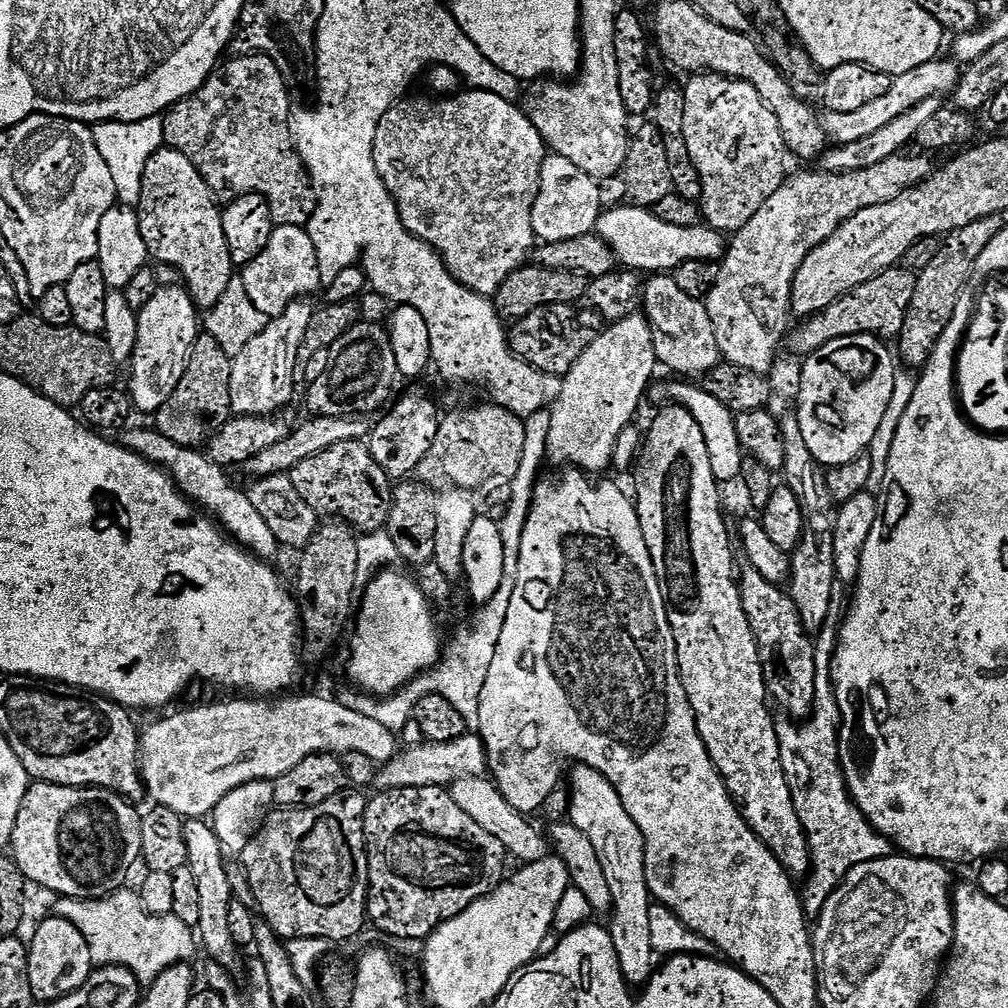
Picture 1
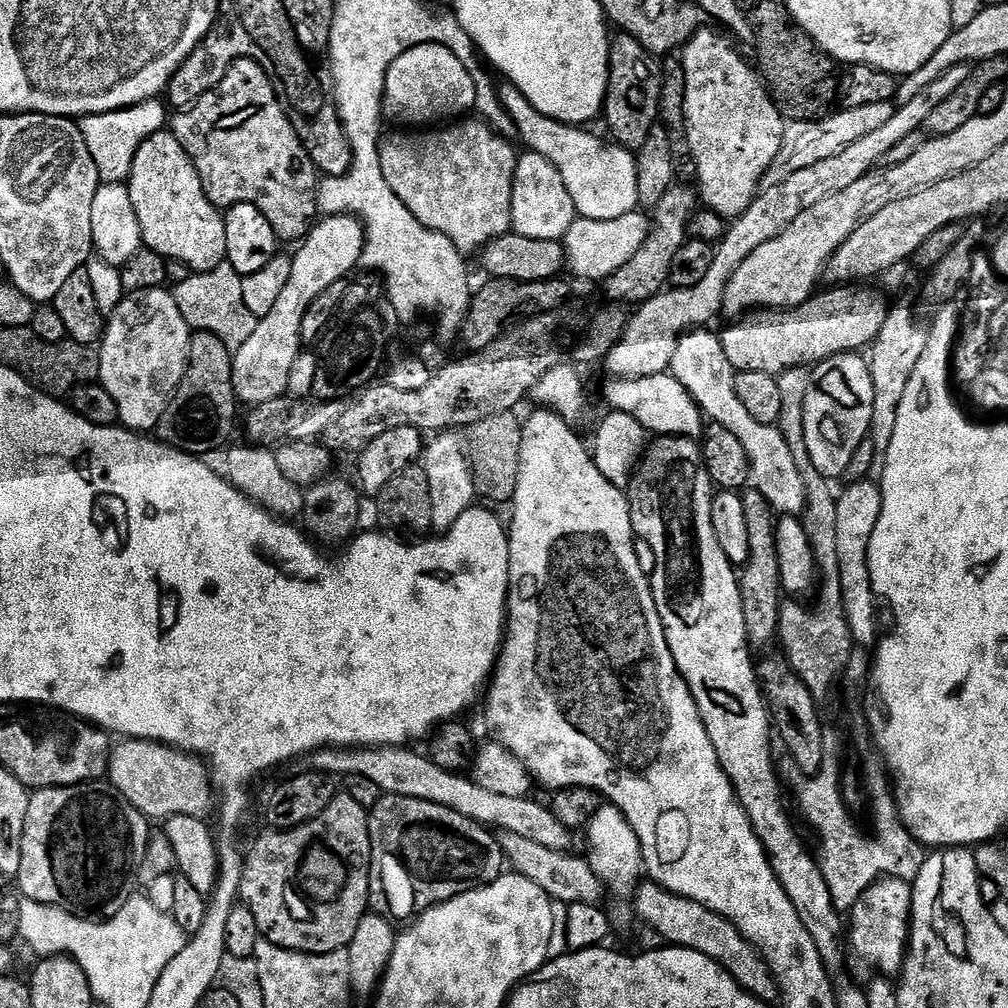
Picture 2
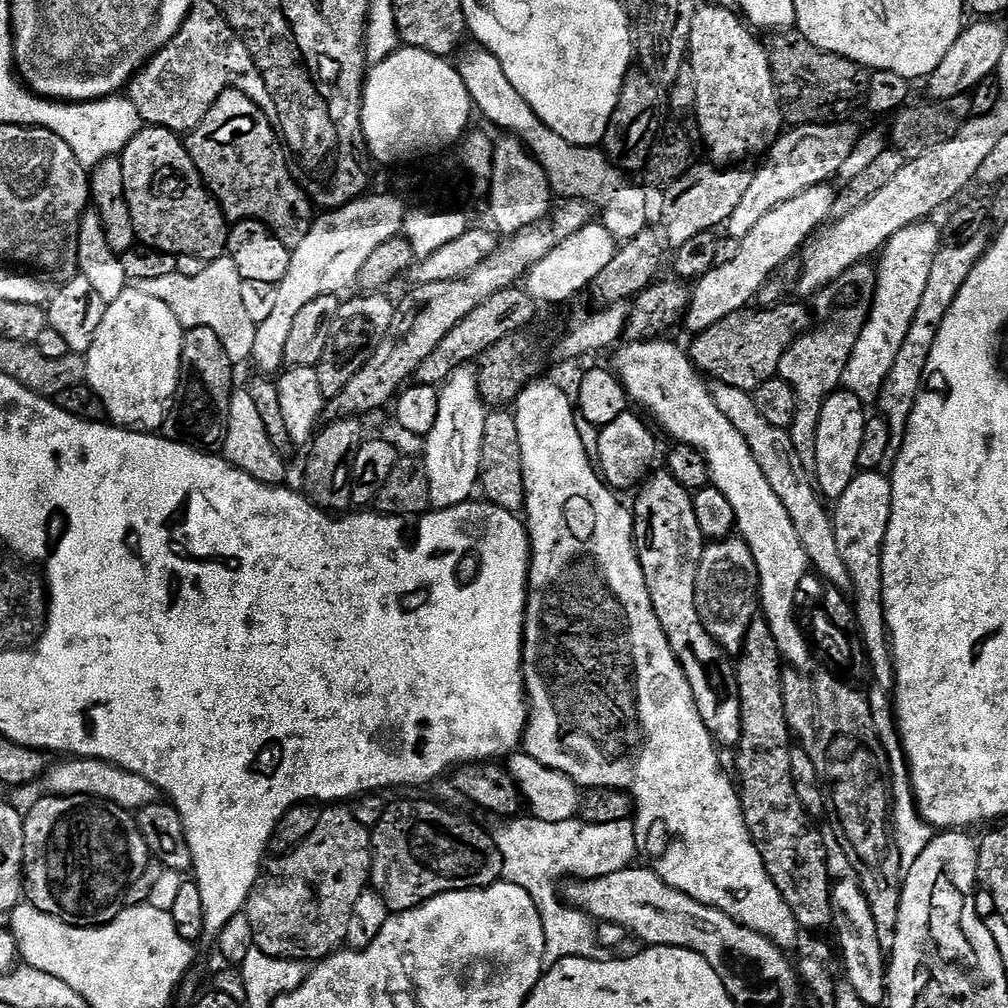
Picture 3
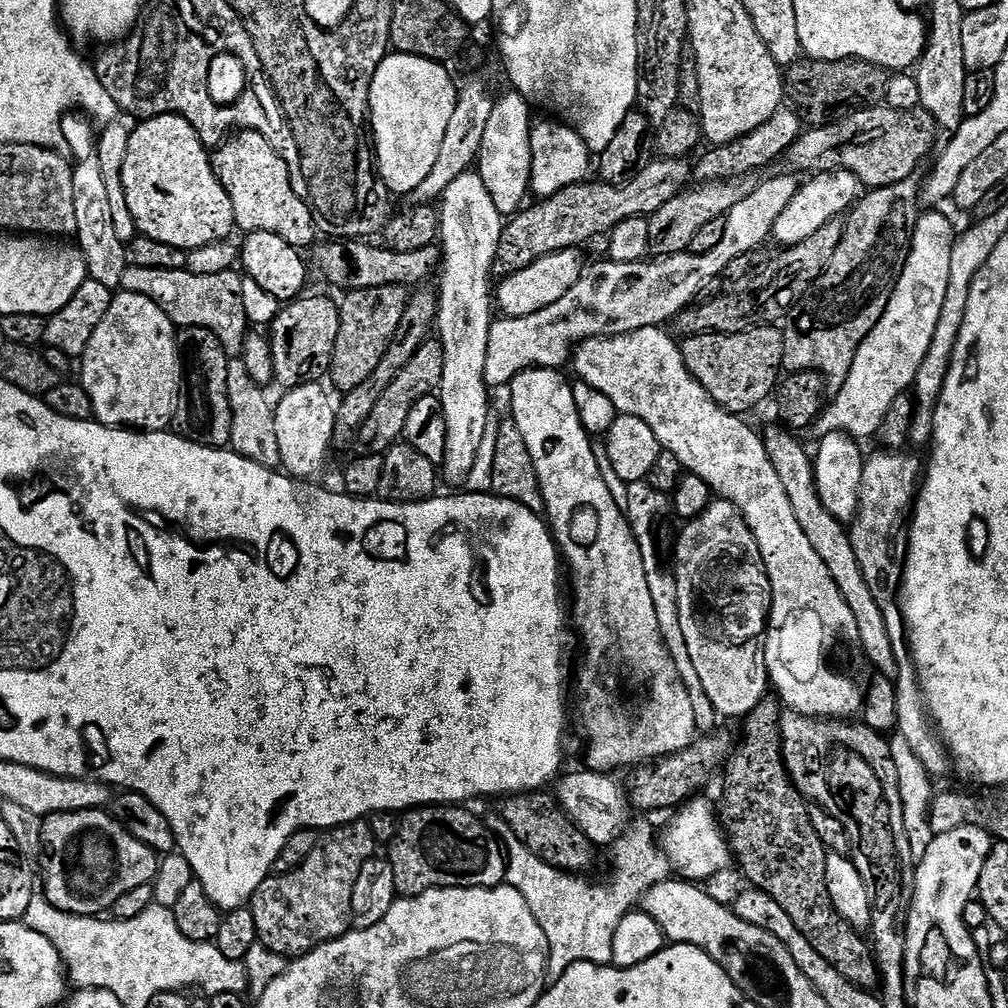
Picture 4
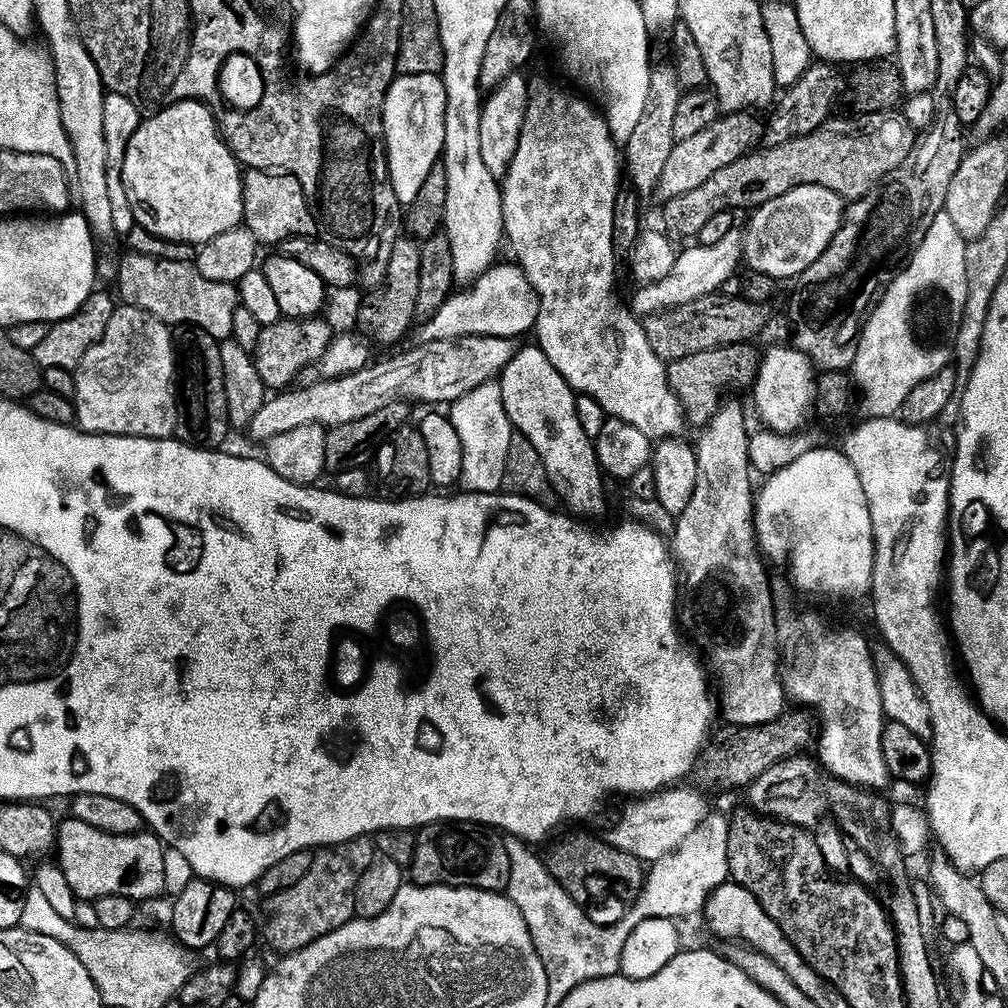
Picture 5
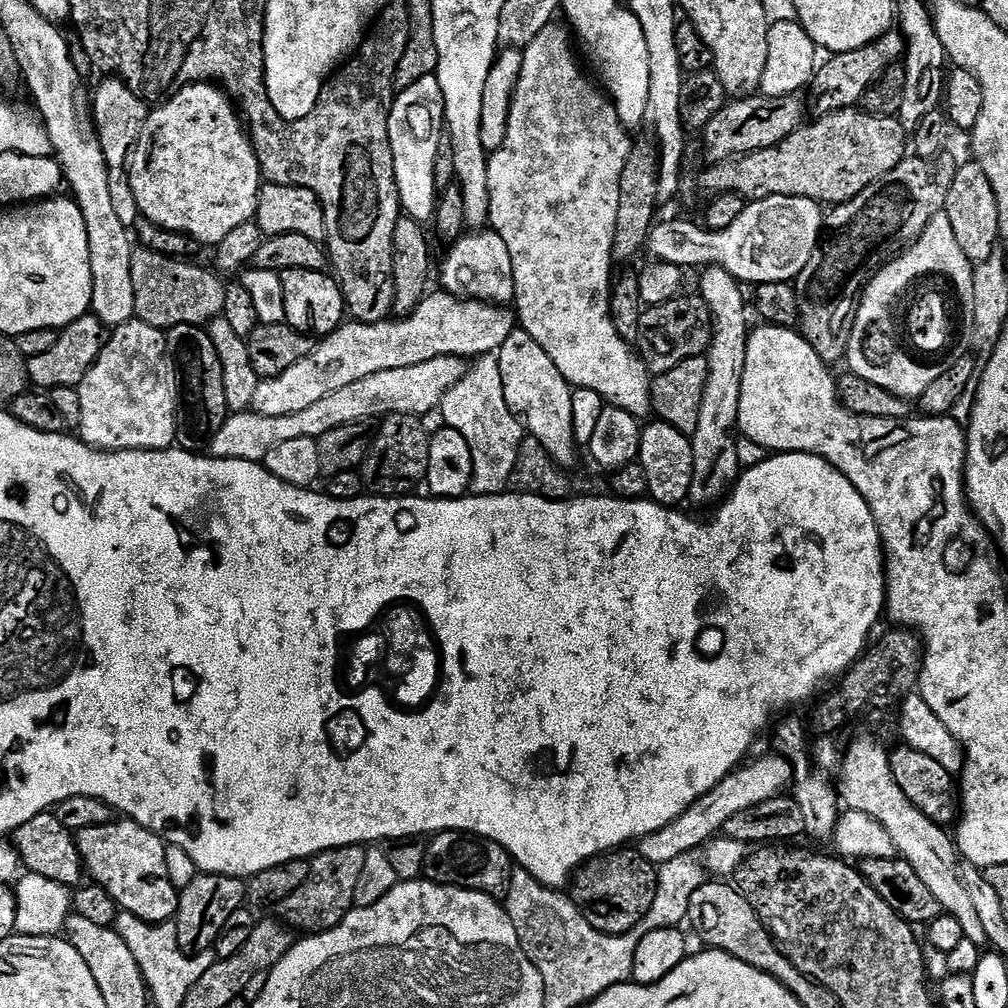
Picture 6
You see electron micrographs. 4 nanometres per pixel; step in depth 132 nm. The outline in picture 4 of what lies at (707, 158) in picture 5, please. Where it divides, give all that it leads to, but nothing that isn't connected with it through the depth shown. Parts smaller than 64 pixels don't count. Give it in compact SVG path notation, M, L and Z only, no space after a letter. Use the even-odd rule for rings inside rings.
M674 157L653 158L633 181L626 182L624 185L612 185L603 182L575 184L556 192L553 196L541 199L536 202L533 208L525 207L523 210L516 212L505 223L500 235L500 245L496 248L496 257L492 262L493 273L500 278L510 276L516 271L524 270L532 263L538 262L543 256L568 249L579 249L580 244L594 239L595 236L607 237L612 228L628 218L634 218L635 216L651 218L655 212L662 210L662 206L666 206L666 202L670 202L670 198L674 198L679 192L685 191L689 187L694 176L694 168L691 163L689 165L688 163L687 159L676 159Z

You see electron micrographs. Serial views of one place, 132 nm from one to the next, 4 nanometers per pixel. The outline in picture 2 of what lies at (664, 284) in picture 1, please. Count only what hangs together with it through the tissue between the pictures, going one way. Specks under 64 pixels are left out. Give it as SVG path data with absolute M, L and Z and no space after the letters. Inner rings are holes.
M701 326L680 337L670 373L686 388L711 423L722 425L738 438L748 455L751 483L766 498L766 502L770 502L772 511L799 517L805 511L808 495L802 482L802 474L798 470L798 462L794 462L794 454L790 454L790 446L786 446L786 438L782 438L779 427L757 422L746 411L746 406L742 406L742 398L738 398L736 389L737 371L726 358L719 335L715 331L708 331L712 330Z

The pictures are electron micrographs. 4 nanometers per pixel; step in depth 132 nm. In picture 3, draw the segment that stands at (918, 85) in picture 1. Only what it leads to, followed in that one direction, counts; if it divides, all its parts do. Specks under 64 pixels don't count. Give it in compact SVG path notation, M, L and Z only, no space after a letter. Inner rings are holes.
M848 123L802 124L789 127L767 153L768 161L752 172L752 181L746 189L742 203L728 219L727 235L743 240L746 234L750 234L750 230L754 230L754 226L758 226L761 218L766 218L766 214L774 210L774 206L790 202L790 198L802 194L802 190L810 186L824 184L839 177L842 165L846 163L846 158L850 158L858 139L855 126Z

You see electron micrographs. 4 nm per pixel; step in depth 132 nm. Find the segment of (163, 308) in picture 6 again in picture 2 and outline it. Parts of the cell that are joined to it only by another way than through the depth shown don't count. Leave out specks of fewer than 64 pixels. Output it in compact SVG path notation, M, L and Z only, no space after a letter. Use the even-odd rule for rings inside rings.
M225 260L213 271L195 273L185 282L175 285L172 290L178 310L189 329L214 333L233 353L254 334L259 324L259 317L251 314L242 302L242 280L243 277L237 274L234 266Z

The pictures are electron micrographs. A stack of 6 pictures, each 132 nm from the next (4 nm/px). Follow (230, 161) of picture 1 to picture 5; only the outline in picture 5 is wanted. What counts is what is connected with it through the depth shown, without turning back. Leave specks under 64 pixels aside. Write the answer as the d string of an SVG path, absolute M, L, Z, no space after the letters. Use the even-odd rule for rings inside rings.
M254 168L243 173L244 222L243 227L252 232L261 245L283 245L285 240L312 238L317 235L318 221L308 203L298 178L276 170Z

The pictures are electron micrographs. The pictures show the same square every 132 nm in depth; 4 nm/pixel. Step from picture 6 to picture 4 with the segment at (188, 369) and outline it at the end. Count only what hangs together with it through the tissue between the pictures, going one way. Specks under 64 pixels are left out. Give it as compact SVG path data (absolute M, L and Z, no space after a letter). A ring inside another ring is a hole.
M181 327L176 333L176 346L180 349L182 375L171 431L198 446L227 449L232 425L230 398L226 390L230 357L224 352L215 334L206 328Z

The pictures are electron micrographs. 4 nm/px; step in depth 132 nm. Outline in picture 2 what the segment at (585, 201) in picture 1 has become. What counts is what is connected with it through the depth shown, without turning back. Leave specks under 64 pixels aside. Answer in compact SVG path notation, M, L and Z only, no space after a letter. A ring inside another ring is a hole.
M526 152L517 159L512 179L511 218L513 231L522 237L559 241L578 218L560 172L544 156Z

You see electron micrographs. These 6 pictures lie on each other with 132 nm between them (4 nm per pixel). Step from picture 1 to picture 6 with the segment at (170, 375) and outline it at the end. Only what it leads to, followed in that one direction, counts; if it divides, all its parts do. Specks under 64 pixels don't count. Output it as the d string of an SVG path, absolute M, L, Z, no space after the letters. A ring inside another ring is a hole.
M133 318L127 320L125 324L119 324L118 327L111 329L110 335L105 339L104 348L98 354L94 366L82 378L78 385L80 389L80 401L82 402L82 418L78 429L79 439L89 444L91 448L98 448L105 452L121 452L122 450L162 450L171 448L176 444L176 421L178 419L178 409L180 406L180 394L178 391L178 380L175 375L168 376L168 356L170 360L170 349L165 333L156 329L154 326L147 325L146 322Z

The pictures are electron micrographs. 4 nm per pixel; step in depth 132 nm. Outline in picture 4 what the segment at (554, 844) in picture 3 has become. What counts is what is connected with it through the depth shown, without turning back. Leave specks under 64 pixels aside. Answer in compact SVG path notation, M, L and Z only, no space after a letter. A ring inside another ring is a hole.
M498 814L483 817L484 824L495 839L502 842L508 862L507 887L518 890L530 906L530 914L538 918L542 934L548 943L549 981L562 978L570 966L578 962L590 962L608 966L612 964L614 930L622 922L624 913L635 909L649 888L669 879L670 865L661 841L652 833L651 819L640 818L630 830L625 831L611 845L612 884L591 884L583 875L564 872L561 868L542 862L516 837Z

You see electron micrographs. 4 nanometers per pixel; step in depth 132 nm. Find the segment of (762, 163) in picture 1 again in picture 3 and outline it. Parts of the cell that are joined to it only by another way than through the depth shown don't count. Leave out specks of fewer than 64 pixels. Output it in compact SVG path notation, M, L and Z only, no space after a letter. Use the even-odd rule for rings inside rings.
M710 2L697 8L694 26L690 26L688 56L694 66L694 78L698 82L694 117L700 127L700 136L713 156L709 157L720 166L732 166L744 162L747 156L767 153L780 139L786 124L780 98L776 94L776 84L772 81L767 47L763 43L759 44L752 33L753 29L733 9L719 8Z

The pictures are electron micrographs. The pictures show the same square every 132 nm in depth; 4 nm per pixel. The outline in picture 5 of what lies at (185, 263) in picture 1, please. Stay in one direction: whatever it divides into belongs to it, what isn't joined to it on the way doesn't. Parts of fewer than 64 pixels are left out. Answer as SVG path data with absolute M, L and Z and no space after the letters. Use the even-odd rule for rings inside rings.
M183 100L180 104L169 104L161 107L157 116L152 116L143 121L140 129L130 138L130 146L126 150L126 162L122 166L122 182L126 186L126 198L130 198L130 210L134 210L134 218L137 225L150 234L158 234L167 240L174 242L186 242L203 246L208 244L212 239L218 238L220 234L226 234L235 228L241 227L244 222L244 177L242 175L242 165L237 160L236 155L228 148L223 136L220 135L220 129L216 123L216 117L212 115L211 109L198 100Z

